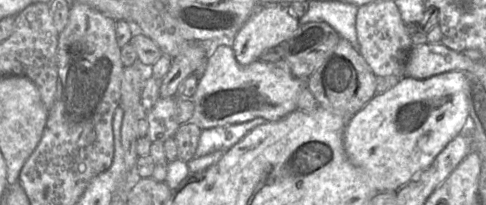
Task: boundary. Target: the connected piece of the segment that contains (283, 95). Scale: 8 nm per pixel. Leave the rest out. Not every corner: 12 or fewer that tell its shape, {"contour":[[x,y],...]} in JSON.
{"contour":[[217,46],[199,76],[202,129],[298,110],[284,60],[240,65]]}

